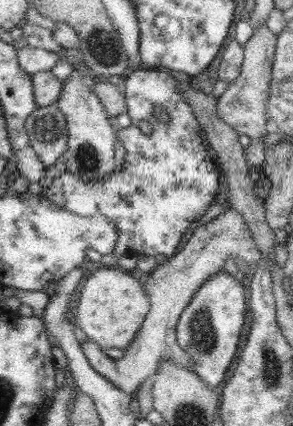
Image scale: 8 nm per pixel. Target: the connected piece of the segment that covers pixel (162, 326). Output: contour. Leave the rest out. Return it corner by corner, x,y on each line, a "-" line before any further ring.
230,206
209,223
205,225
200,225
200,222
196,223
177,253
168,257
150,273
143,288
148,296
150,309
141,324
141,329
131,341
131,345
123,352
123,358
120,360
109,358
105,350
90,341
80,344
91,368
129,396
138,390
143,381
154,377
159,364
163,362
189,369
189,356
176,342
179,317
190,303
195,291
205,281
216,275
217,271
223,271
223,265
229,256
242,258
247,264
259,263
262,258
262,254
252,239
248,224

